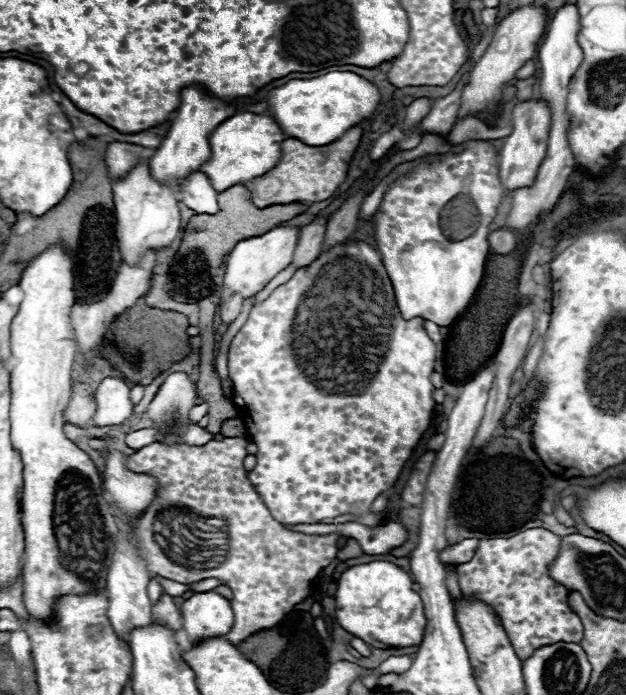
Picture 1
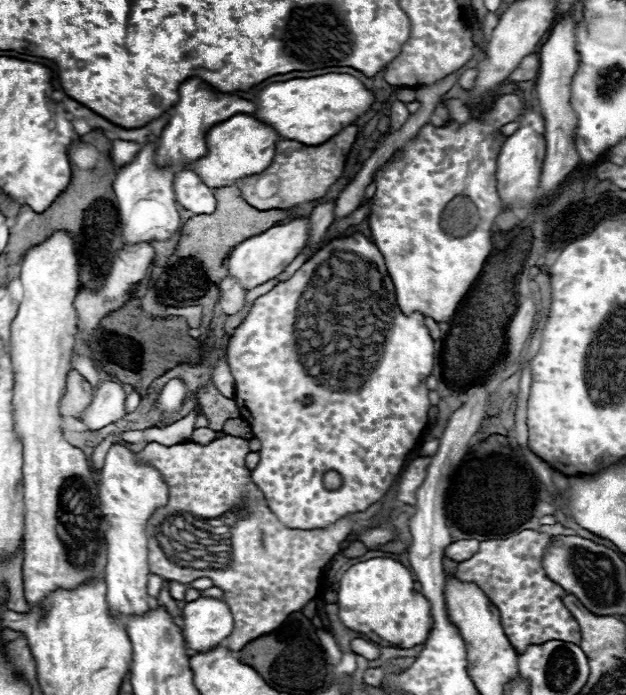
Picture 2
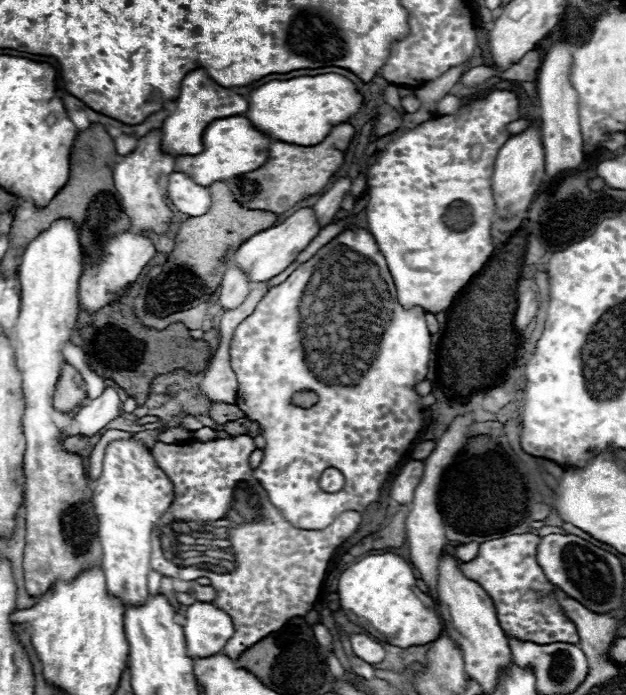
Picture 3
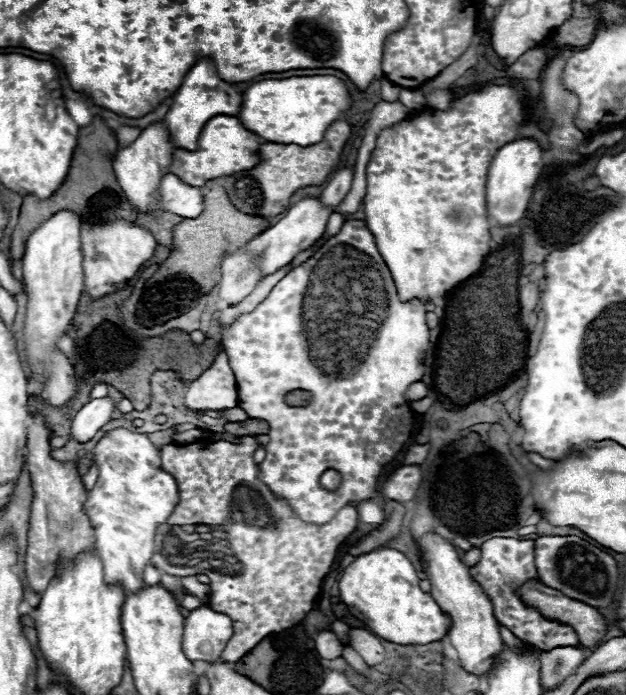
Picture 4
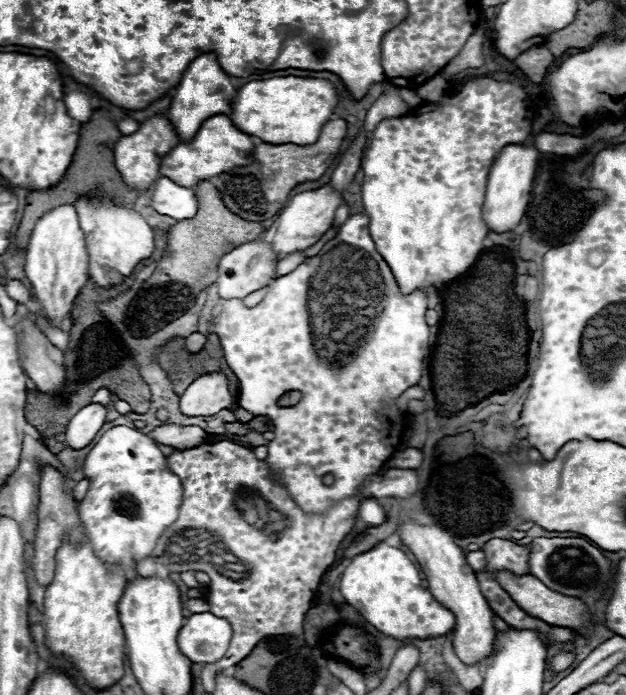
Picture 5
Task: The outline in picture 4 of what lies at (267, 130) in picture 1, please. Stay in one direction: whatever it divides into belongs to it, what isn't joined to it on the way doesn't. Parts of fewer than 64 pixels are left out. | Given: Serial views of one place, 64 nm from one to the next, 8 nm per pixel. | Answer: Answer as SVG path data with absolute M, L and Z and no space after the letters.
M214 116L204 124L198 136L198 150L174 150L168 174L178 176L190 186L204 186L204 182L208 180L222 178L224 174L234 174L236 170L248 170L248 166L256 166L256 162L260 162L258 146L260 138L254 132L246 130L236 116Z

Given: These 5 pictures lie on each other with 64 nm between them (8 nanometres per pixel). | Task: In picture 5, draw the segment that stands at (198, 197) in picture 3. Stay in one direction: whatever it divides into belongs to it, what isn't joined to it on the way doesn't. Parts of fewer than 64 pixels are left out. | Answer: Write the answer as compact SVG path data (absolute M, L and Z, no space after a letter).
M162 176L154 182L154 192L150 206L164 216L170 216L174 220L186 220L194 218L198 212L196 196L190 188L176 186L170 178Z

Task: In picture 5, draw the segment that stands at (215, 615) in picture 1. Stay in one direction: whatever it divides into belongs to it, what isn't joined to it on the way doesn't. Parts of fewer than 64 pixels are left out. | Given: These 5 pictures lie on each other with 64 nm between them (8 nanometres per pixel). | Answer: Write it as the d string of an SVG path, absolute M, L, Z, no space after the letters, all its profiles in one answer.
M200 612L200 614L192 614L188 618L188 622L182 626L182 630L178 634L178 646L180 646L180 652L190 662L212 664L224 656L224 652L230 644L230 638L232 638L232 628L226 618L218 618L212 612Z

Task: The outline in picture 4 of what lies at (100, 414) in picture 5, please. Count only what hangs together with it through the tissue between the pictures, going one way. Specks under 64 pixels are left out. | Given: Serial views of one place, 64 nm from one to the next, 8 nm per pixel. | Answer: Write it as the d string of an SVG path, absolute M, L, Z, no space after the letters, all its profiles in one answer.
M110 396L98 398L98 400L90 400L74 416L70 438L76 440L76 442L88 442L88 440L92 440L94 434L106 422L112 420L114 410L116 410L116 404L114 404L114 400Z

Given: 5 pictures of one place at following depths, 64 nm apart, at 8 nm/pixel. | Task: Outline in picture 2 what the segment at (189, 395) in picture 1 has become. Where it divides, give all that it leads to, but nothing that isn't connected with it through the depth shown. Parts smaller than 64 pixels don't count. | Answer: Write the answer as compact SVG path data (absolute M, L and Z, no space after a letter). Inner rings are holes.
M170 380L162 392L160 392L160 402L158 406L166 410L166 416L178 412L186 400L186 386L182 380ZM196 428L196 430L192 432L190 442L208 444L208 442L212 442L212 440L216 440L216 438L218 438L218 432L214 432L214 430L210 430L210 428Z

